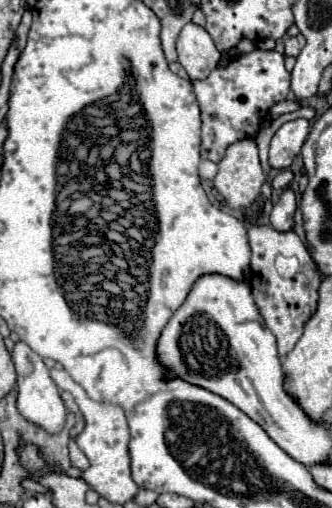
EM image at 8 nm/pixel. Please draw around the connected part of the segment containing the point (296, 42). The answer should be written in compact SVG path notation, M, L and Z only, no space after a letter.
M303 35L287 37L287 41L285 41L285 55L293 55L293 57L297 57L297 55L299 55L299 51L303 49L303 45L305 45Z

